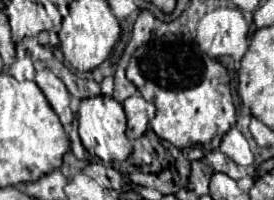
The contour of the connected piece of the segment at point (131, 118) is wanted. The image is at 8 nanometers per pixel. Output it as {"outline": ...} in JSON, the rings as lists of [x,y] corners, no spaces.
{"outline":[[[131,96],[123,102],[123,108],[127,114],[127,136],[131,140],[143,136],[149,120],[155,116],[155,106],[143,96]]]}

